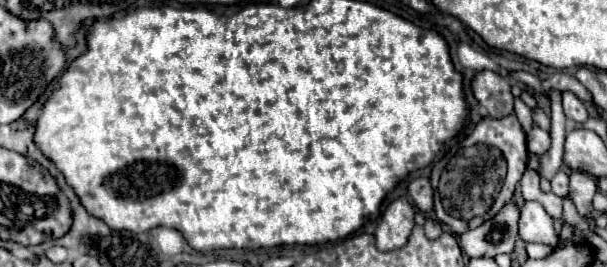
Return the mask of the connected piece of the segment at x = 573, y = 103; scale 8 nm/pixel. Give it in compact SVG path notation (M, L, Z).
M563 92L561 94L563 98L563 110L565 110L565 116L575 120L575 122L585 122L587 120L587 108L583 104L581 98L577 98L573 92Z

